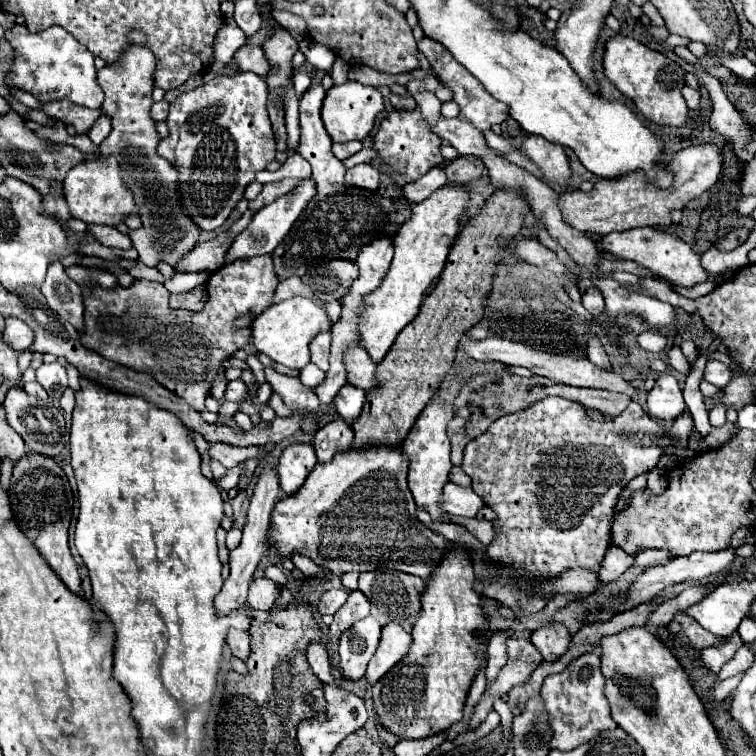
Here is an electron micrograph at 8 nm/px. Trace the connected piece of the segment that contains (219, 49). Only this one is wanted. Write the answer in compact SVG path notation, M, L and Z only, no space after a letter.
M226 19L226 23L222 25L222 29L216 35L214 41L214 65L203 77L203 83L208 82L212 78L220 75L220 71L230 63L232 55L244 45L244 31L236 25L234 19Z

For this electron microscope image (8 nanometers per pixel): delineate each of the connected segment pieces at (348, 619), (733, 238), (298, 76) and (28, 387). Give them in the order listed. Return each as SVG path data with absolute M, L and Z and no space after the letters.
M356 589L350 593L348 601L334 613L334 621L330 625L330 635L340 637L340 633L346 627L356 623L358 619L364 619L366 615L370 615L370 601L360 589Z
M736 227L736 229L732 229L728 235L724 235L724 237L716 243L716 247L718 247L718 249L726 249L726 251L736 249L738 245L742 245L742 243L748 239L748 235L750 235L750 231L748 231L746 227Z
M294 73L294 87L296 87L296 95L302 97L310 87L310 77L306 73Z
M38 381L24 383L22 387L24 387L24 391L26 391L28 395L32 395L32 397L36 397L36 399L40 399L40 401L46 401L46 399L48 399L48 393L42 389L42 385L40 385Z

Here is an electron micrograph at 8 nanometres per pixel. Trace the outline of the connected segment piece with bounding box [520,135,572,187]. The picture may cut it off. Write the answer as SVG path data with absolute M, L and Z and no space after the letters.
M526 135L522 139L520 151L528 155L532 163L538 165L546 183L558 183L562 187L570 183L570 177L572 177L570 161L562 145L550 143L540 135Z

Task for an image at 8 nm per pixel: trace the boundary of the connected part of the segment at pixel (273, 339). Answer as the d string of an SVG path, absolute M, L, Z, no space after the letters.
M290 297L282 303L268 307L262 315L258 315L252 323L252 341L256 349L268 355L272 361L282 363L286 367L302 369L310 363L310 341L324 331L330 331L332 321L324 307L320 307L314 299L308 297Z

